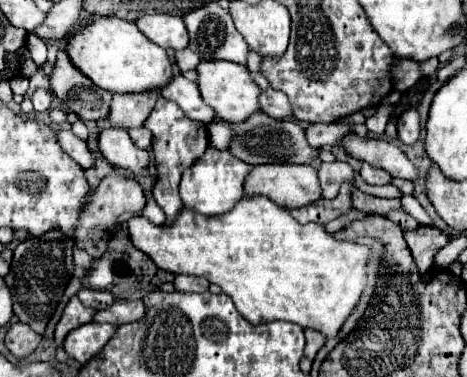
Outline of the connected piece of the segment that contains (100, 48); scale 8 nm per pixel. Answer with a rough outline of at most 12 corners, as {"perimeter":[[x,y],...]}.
{"perimeter":[[94,16],[68,56],[112,94],[158,90],[166,50],[128,20]]}

